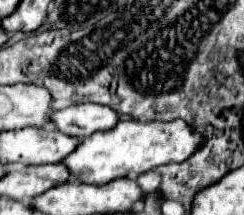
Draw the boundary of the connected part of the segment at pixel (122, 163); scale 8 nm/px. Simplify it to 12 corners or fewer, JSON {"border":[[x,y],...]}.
{"border":[[185,120],[119,122],[63,164],[107,184],[183,162],[203,146]]}

